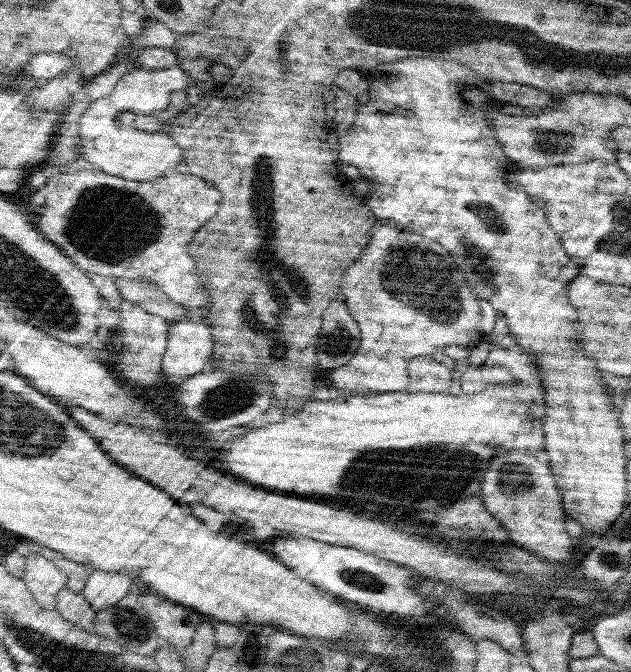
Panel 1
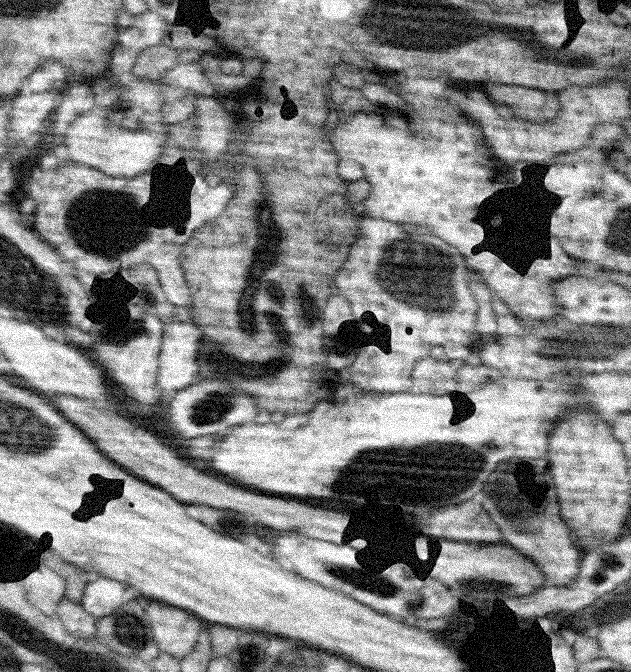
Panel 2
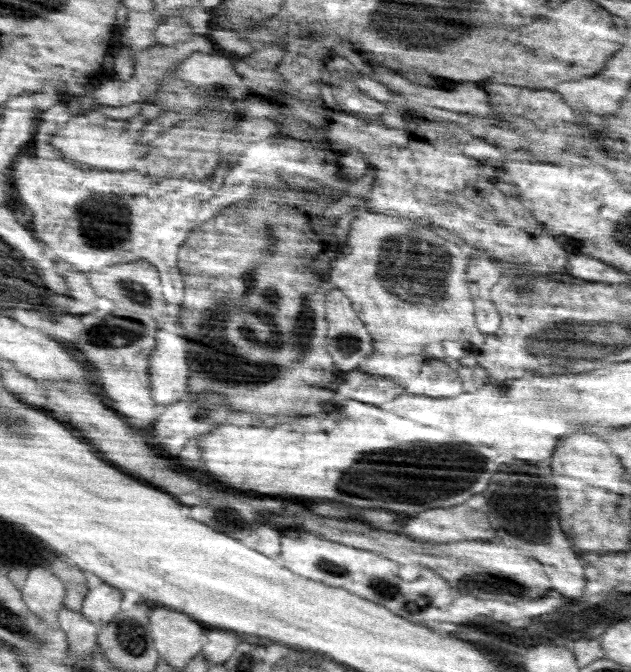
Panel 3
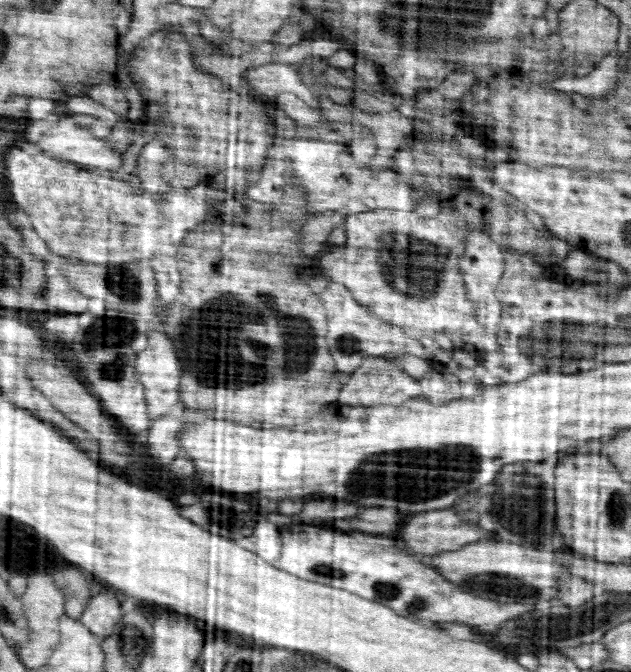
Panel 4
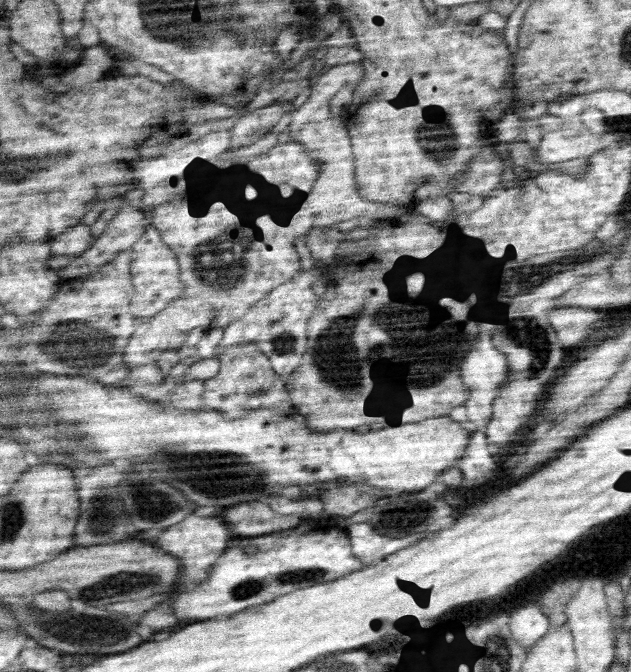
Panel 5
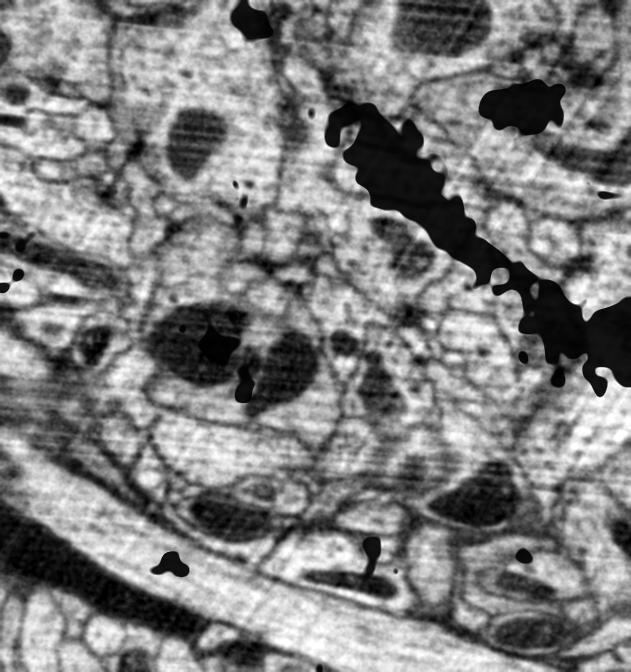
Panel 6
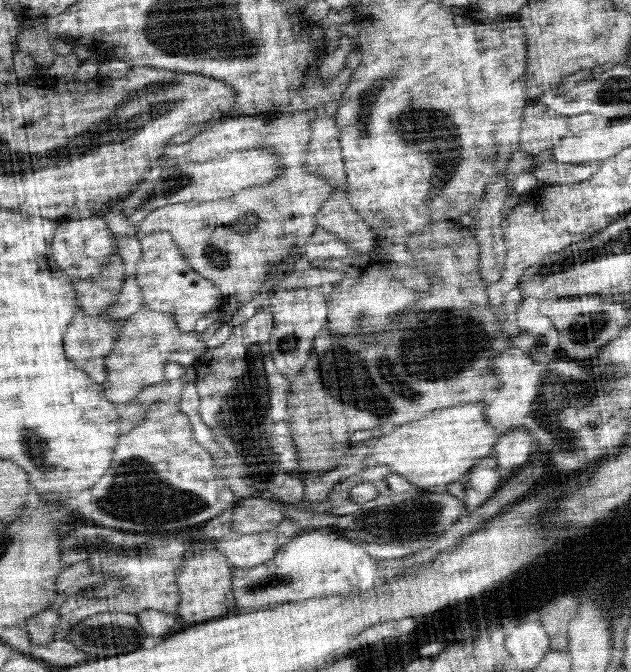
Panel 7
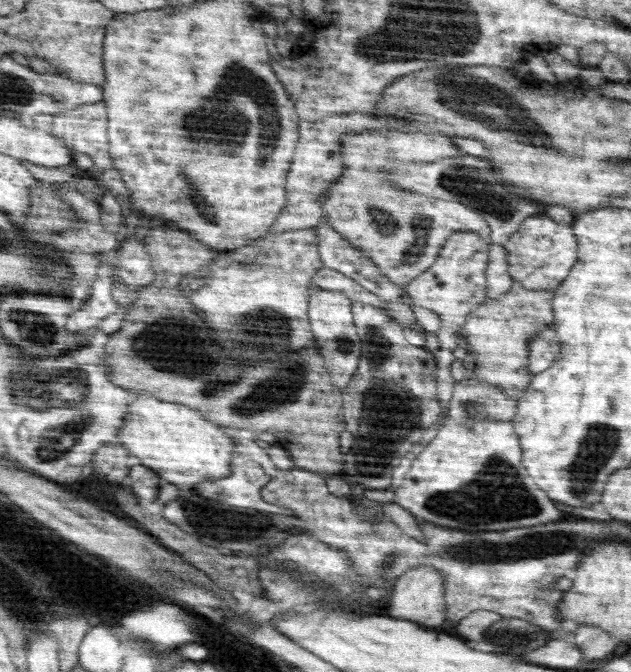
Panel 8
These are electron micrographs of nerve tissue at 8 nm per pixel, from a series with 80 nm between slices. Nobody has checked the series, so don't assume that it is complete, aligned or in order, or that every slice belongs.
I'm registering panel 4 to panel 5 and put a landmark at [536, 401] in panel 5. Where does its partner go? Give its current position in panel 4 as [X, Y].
[94, 401]

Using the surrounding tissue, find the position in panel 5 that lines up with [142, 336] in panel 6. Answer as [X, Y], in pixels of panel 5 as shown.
[488, 336]

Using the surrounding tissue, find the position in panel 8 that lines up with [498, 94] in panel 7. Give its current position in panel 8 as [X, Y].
[132, 94]

